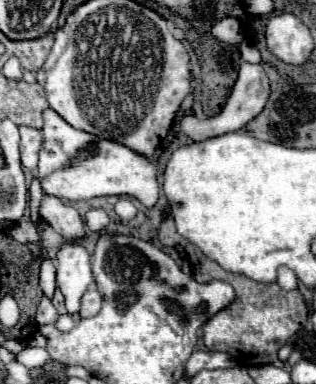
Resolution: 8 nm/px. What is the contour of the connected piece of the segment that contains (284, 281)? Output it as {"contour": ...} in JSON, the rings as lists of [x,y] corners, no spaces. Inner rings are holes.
{"contour":[[[280,267],[280,269],[278,269],[276,283],[278,283],[282,289],[296,289],[296,275],[294,275],[288,267]]]}

